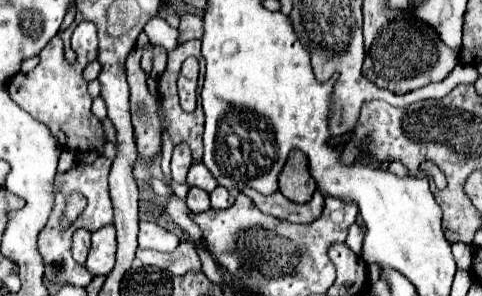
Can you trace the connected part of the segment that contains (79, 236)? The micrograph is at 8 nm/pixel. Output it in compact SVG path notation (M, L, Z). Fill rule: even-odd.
M76 229L72 235L72 257L74 257L74 261L84 265L88 251L90 251L90 231L88 229Z

